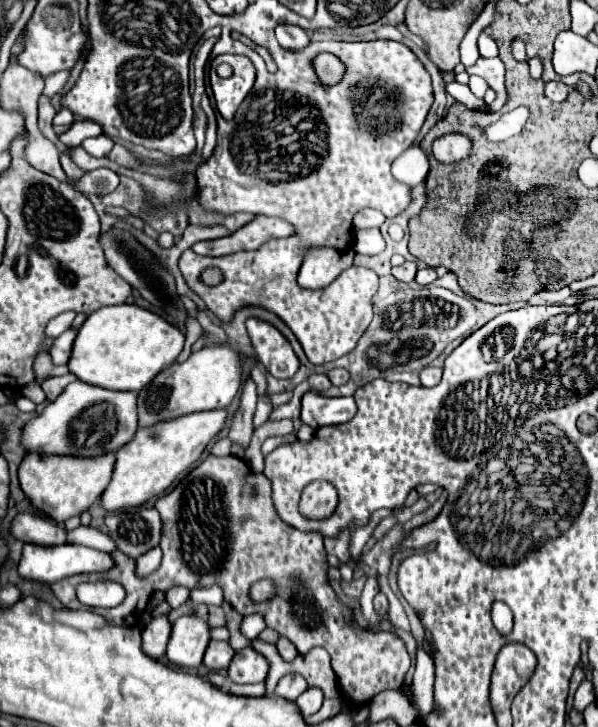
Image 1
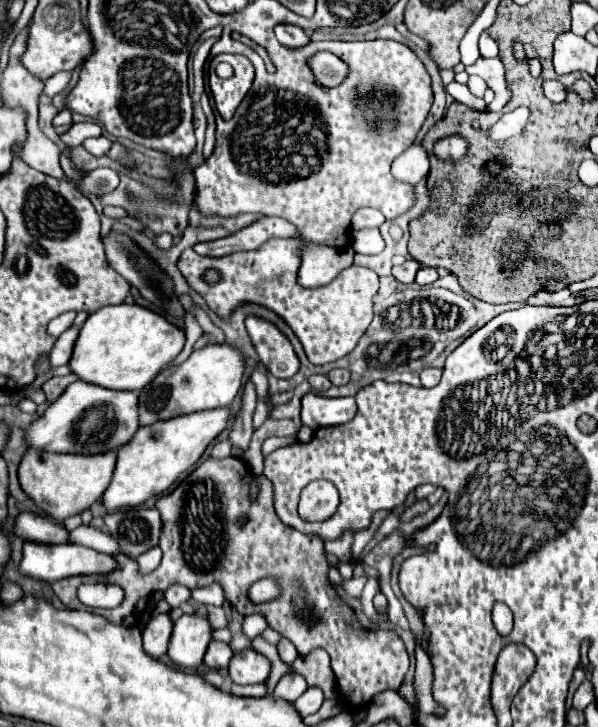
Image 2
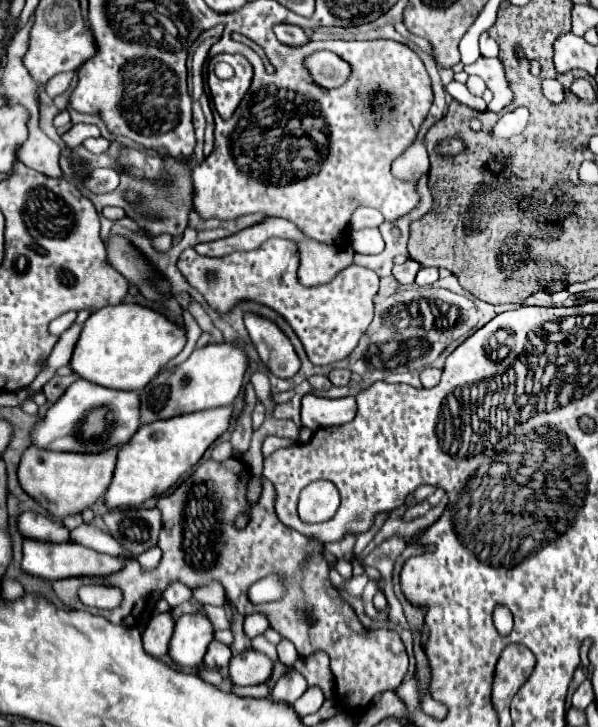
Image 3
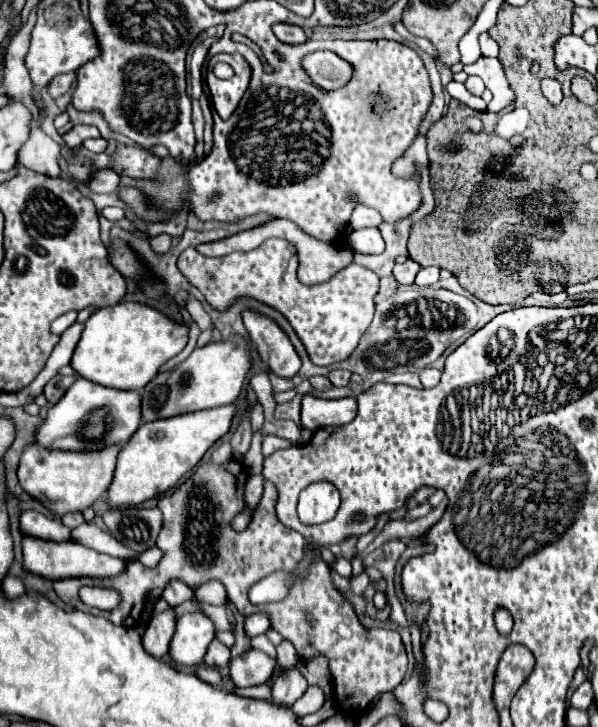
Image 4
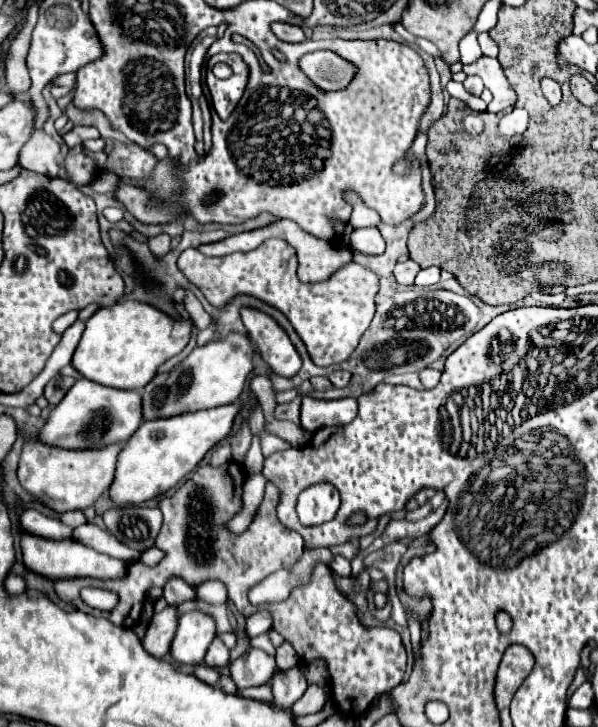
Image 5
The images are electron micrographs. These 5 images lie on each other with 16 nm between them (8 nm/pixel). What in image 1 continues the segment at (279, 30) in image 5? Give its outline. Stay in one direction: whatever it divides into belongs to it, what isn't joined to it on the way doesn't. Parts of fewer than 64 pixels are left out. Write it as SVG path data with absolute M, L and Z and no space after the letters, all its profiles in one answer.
M284 24L278 26L276 28L276 38L278 38L282 48L296 50L296 52L304 50L310 44L308 34L302 28L298 28L298 26L284 26Z

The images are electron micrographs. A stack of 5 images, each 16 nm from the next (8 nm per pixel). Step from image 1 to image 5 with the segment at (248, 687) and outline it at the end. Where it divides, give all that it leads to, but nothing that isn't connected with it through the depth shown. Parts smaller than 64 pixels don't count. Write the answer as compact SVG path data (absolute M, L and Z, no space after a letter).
M270 684L254 686L254 688L240 688L238 694L240 694L240 696L250 696L250 698L256 698L256 700L264 700L264 702L272 702Z

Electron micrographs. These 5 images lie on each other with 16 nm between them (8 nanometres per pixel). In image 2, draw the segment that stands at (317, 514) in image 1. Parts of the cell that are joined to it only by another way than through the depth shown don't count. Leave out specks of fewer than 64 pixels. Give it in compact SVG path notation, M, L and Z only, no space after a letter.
M312 482L302 490L300 496L300 514L306 520L326 520L338 508L338 492L336 488L326 482Z

